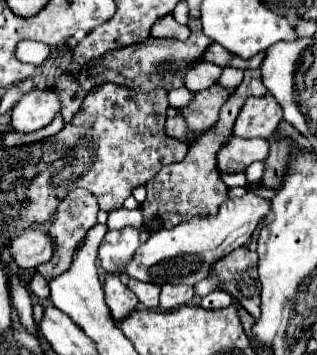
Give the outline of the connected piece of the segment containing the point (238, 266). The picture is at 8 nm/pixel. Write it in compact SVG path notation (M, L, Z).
M237 248L213 266L223 288L253 316L259 318L259 278L257 254L247 248Z

